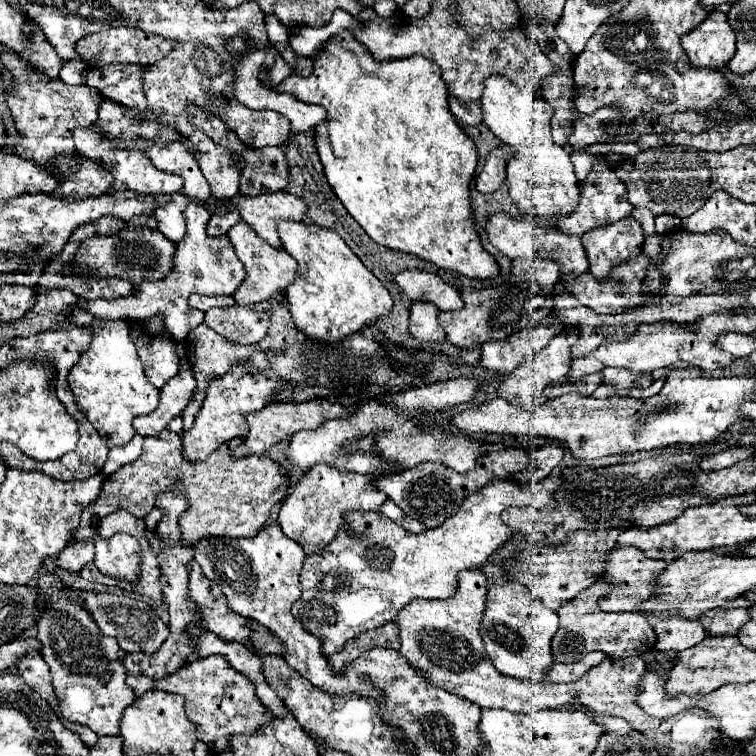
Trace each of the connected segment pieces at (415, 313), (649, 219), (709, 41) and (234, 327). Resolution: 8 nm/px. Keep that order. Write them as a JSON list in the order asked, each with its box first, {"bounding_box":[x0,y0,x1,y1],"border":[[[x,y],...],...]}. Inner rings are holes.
[{"bounding_box":[409,302,445,342],"border":[[[413,302],[411,304],[411,320],[409,320],[409,332],[411,336],[425,340],[425,342],[443,342],[445,332],[441,324],[437,322],[439,310],[431,302]]]},{"bounding_box":[631,208,655,238],"border":[[[635,208],[631,212],[631,216],[641,224],[645,238],[651,236],[651,234],[655,234],[655,214],[651,210],[647,210],[647,208]]]},{"bounding_box":[681,10,735,68],"border":[[[713,10],[697,28],[693,28],[681,36],[681,46],[693,66],[697,66],[697,68],[723,68],[735,52],[735,32],[729,26],[727,14]]]},{"bounding_box":[205,302,271,344],"border":[[[259,302],[251,306],[211,308],[205,314],[205,324],[233,344],[255,344],[269,328],[271,304]]]}]

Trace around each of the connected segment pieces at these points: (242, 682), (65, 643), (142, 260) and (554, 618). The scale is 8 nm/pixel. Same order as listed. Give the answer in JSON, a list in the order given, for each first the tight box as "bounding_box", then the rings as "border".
[{"bounding_box":[155,656,271,752],"border":[[[209,656],[185,664],[177,672],[157,680],[155,690],[181,694],[185,698],[185,714],[195,724],[197,738],[213,752],[225,750],[231,734],[255,734],[259,726],[271,720],[271,714],[267,716],[267,710],[255,696],[253,684],[247,680],[247,676],[235,672],[223,656]]]},{"bounding_box":[37,576,135,736],"border":[[[55,576],[39,578],[39,594],[51,602],[37,622],[37,638],[43,644],[41,656],[51,668],[51,680],[59,698],[61,716],[69,722],[89,726],[97,736],[117,736],[123,710],[135,702],[135,692],[125,684],[121,648],[117,640],[99,632],[91,614],[67,598],[67,586]]]},{"bounding_box":[63,226,177,284],"border":[[[123,226],[115,234],[97,234],[83,240],[75,252],[73,262],[63,268],[63,274],[79,274],[79,276],[97,276],[97,278],[123,278],[131,284],[143,280],[161,280],[167,272],[173,270],[173,254],[177,244],[167,240],[159,230],[151,228],[129,228]]]},{"bounding_box":[479,582,559,680],"border":[[[519,582],[493,584],[487,590],[487,608],[481,620],[479,634],[485,644],[485,652],[493,666],[505,674],[519,680],[545,680],[547,666],[553,662],[551,656],[551,638],[559,628],[559,616],[545,608],[539,600],[531,596],[527,588]]]}]

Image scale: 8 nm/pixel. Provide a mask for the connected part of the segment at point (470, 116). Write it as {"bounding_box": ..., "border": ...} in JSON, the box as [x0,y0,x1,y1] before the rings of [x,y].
{"bounding_box":[451,96,483,126],"border":[[[453,96],[451,98],[451,112],[455,116],[455,120],[465,126],[473,126],[473,124],[481,124],[483,122],[483,114],[481,114],[481,104],[461,104],[459,100],[455,102]]]}

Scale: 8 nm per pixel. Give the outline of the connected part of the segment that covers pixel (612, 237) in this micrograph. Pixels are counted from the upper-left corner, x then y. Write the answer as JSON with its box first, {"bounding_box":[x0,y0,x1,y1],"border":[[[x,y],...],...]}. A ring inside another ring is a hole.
{"bounding_box":[581,224,643,278],"border":[[[609,224],[607,228],[595,228],[595,232],[587,232],[587,236],[581,236],[583,248],[587,252],[589,260],[589,272],[595,278],[607,278],[609,270],[629,256],[635,256],[641,250],[643,236],[639,242],[633,242],[633,248],[617,240],[617,224]]]}

